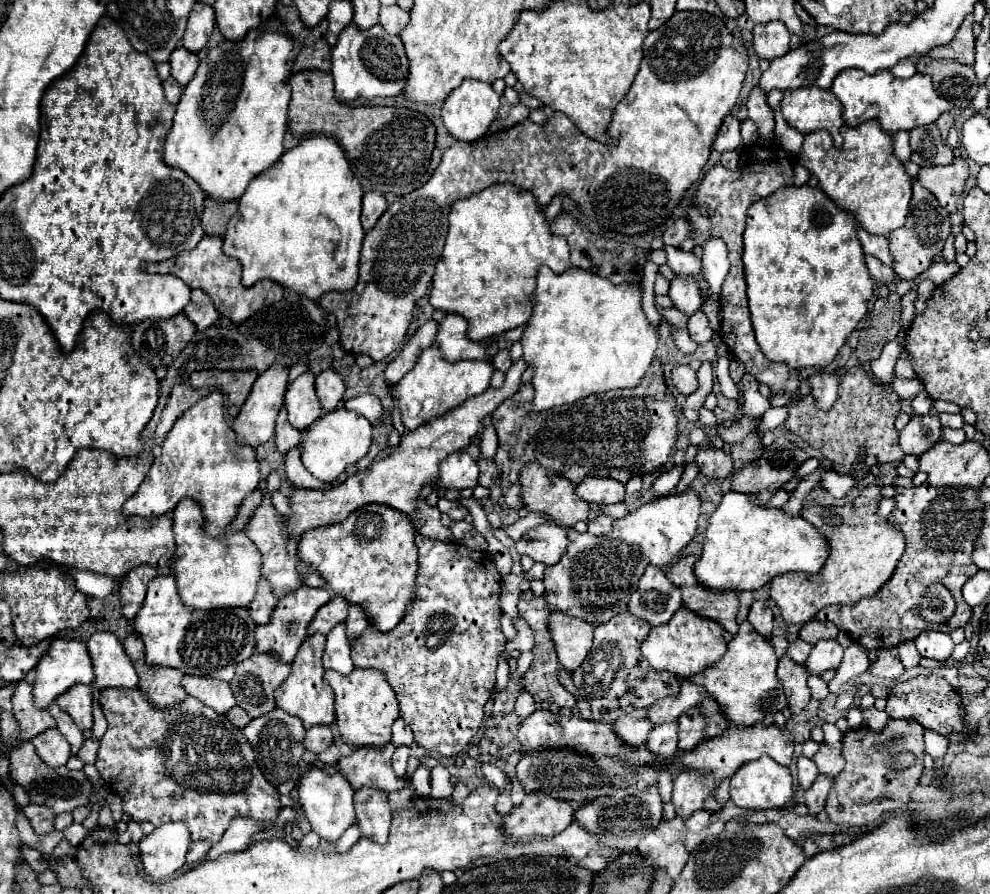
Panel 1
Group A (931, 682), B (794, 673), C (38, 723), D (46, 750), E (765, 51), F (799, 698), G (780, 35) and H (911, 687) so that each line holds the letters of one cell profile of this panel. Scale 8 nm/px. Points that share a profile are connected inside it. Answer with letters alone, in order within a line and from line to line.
A H
B F
C
D
E G

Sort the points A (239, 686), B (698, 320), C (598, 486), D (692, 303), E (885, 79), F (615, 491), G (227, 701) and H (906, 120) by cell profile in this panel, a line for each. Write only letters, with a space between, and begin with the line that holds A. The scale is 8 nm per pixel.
A
B
C F
D
E H
G

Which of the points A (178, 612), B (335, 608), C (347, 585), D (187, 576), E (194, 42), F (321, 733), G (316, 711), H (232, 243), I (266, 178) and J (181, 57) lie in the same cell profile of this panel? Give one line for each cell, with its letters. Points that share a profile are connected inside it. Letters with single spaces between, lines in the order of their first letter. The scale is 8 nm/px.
A
B
C
D
E
F
G
H I
J

